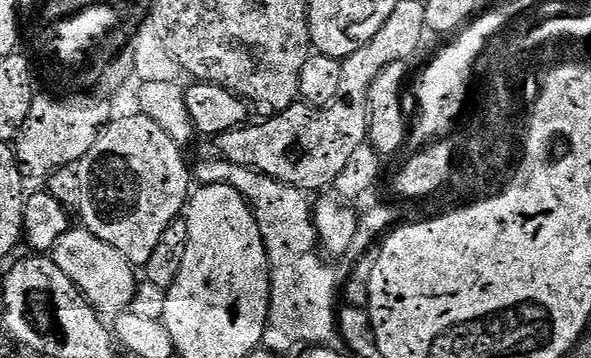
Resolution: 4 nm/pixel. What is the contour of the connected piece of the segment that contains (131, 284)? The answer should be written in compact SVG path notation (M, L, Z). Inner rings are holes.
M69 229L68 235L54 251L54 260L73 284L84 294L85 300L105 320L115 320L136 302L138 298L137 271L132 263L110 244L92 233L91 229Z

